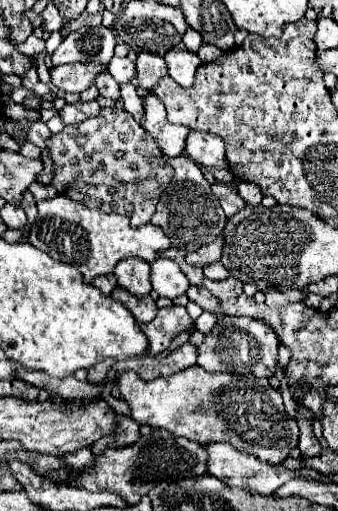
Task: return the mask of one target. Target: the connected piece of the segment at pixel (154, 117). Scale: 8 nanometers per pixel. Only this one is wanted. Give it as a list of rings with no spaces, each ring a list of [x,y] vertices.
[[[147,94],[143,98],[143,122],[141,126],[159,142],[165,156],[179,156],[185,150],[185,138],[189,134],[189,128],[175,126],[167,120],[165,106],[161,100],[153,94]]]

